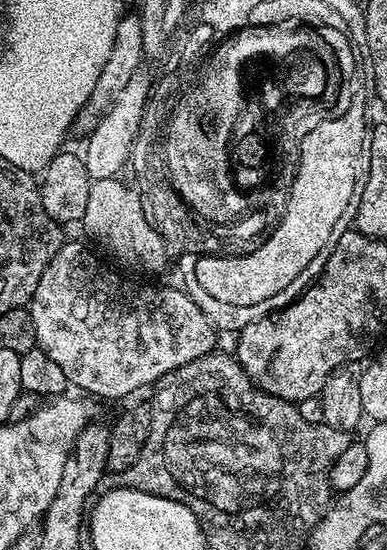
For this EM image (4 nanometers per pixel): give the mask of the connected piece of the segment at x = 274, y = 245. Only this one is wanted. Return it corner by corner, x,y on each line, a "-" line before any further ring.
364,99
354,100
353,105
347,110
343,118
337,123
324,125
317,128
313,135
305,141
304,164
301,167
301,179
297,180
297,187
293,192
292,204
289,207
289,217
285,224
281,224
280,231
276,231
271,238
267,238
262,244
252,249
250,256
201,256
193,265
185,264
181,268
182,289
196,302
204,314
220,333
240,333
251,322
265,317
276,309
274,298
281,294
281,306
283,306
283,294
285,290
313,264
313,260
319,258
319,254
329,246
333,238
333,228
341,220
341,216
347,212
351,196
358,192
358,179
367,168
367,141
370,129
365,128
365,104

